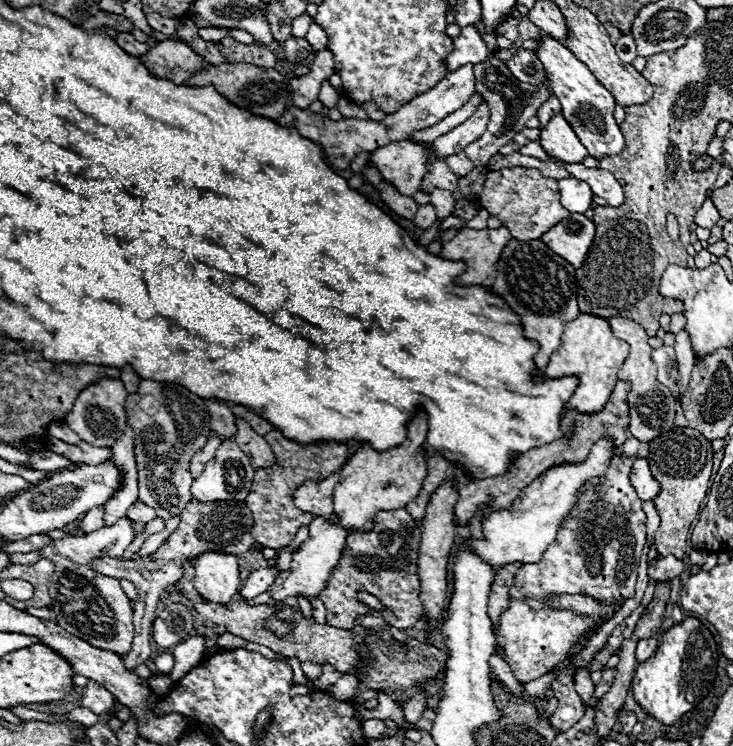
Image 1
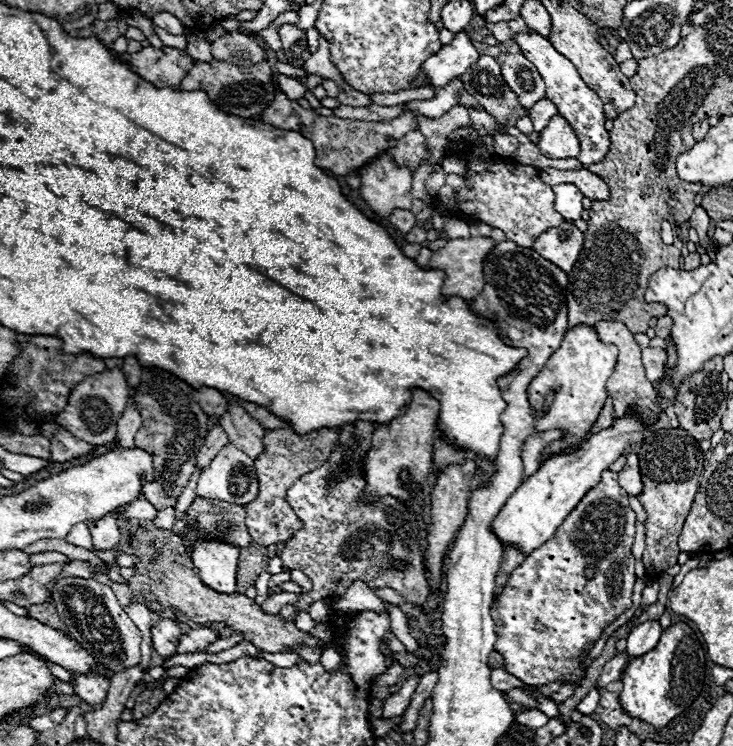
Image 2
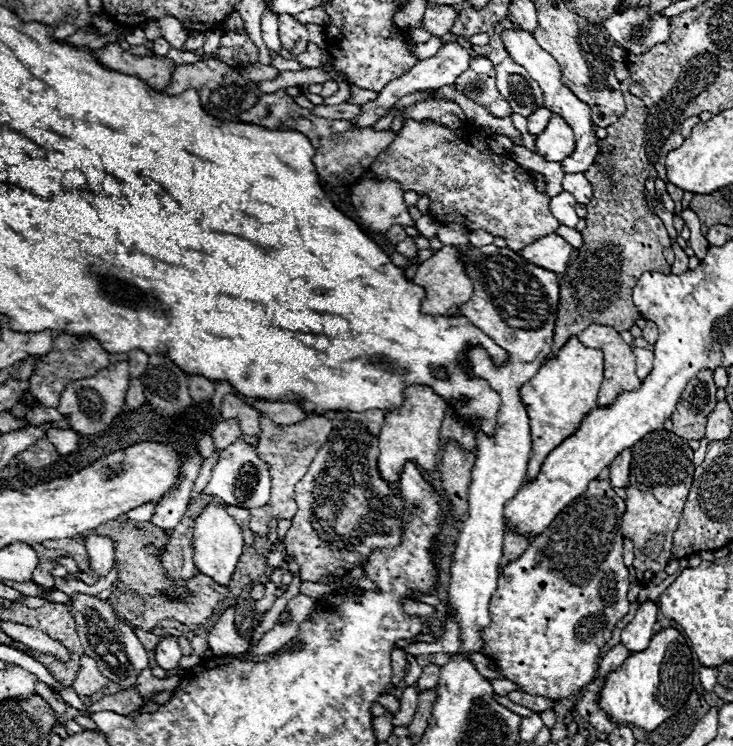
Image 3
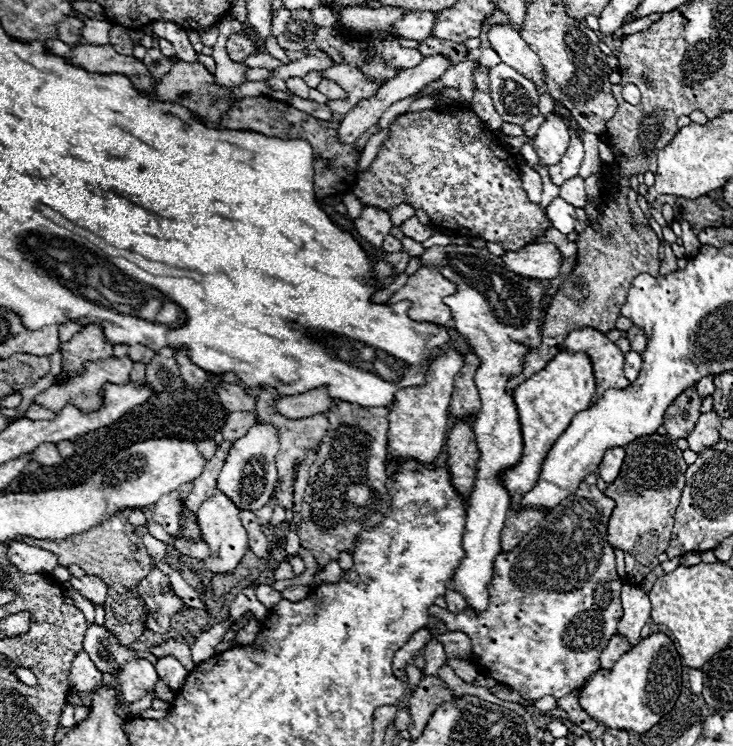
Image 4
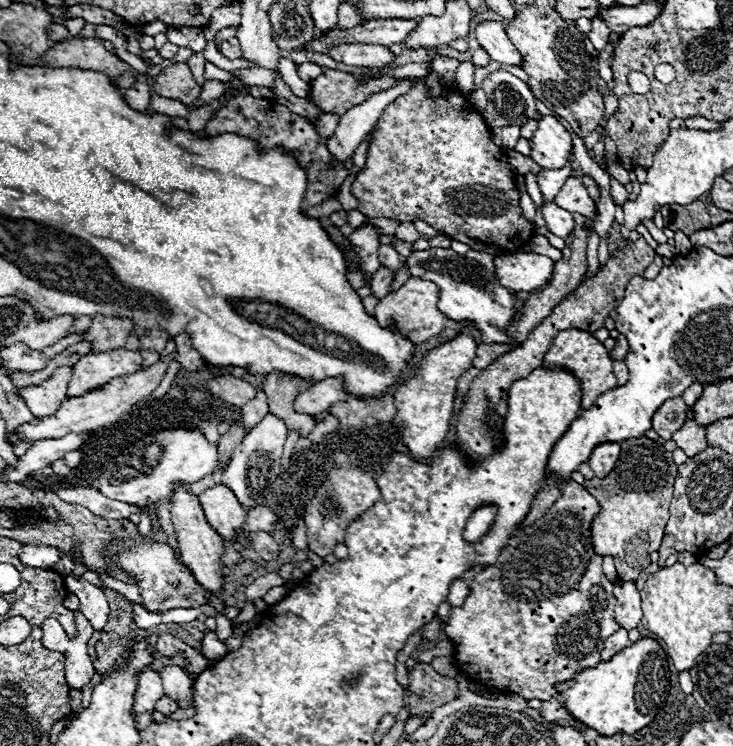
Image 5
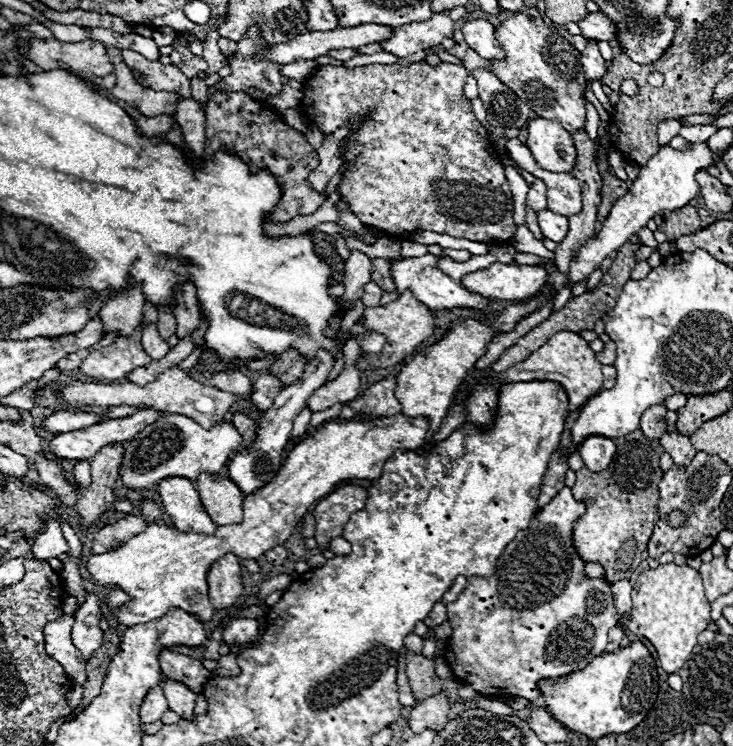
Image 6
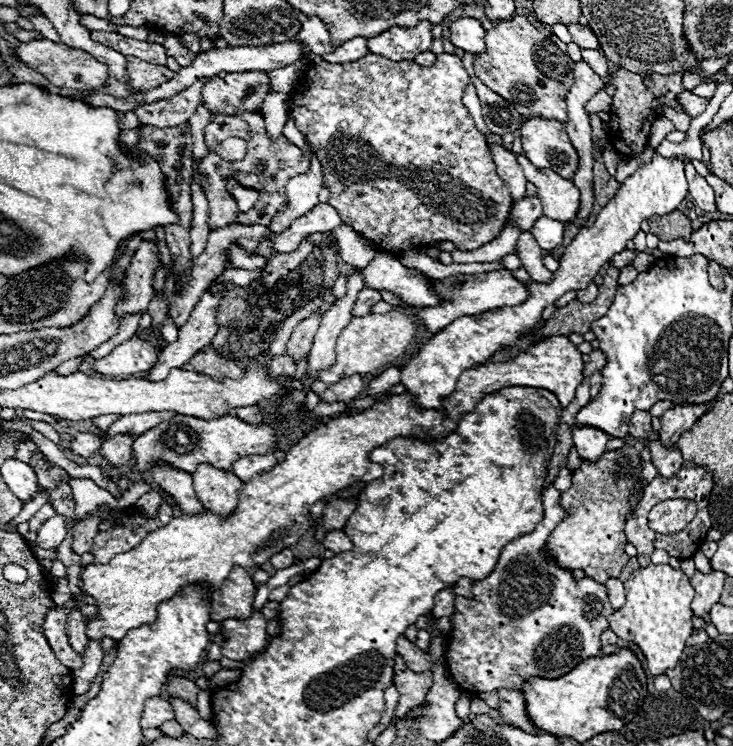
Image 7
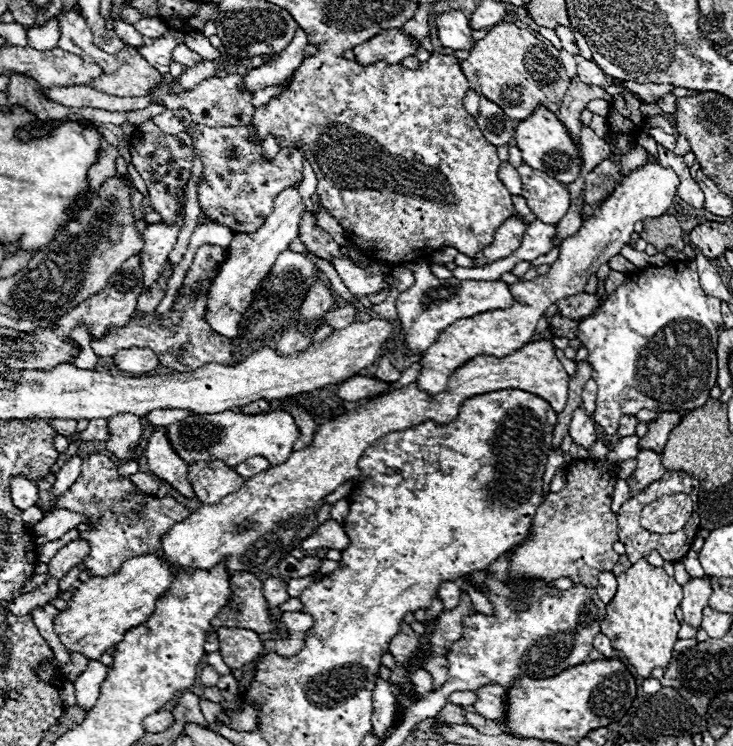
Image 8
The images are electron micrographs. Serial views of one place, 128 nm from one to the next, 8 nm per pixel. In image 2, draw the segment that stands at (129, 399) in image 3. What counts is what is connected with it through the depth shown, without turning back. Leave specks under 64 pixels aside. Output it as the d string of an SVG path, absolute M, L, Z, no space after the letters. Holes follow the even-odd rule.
M130 396L126 410L122 412L122 418L118 420L118 446L120 448L134 448L134 434L142 426L142 416L140 410L134 402L134 396Z

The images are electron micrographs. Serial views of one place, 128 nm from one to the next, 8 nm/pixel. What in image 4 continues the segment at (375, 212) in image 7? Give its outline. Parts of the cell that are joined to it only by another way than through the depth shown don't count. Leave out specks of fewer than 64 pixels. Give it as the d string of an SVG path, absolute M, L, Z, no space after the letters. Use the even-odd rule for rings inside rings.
M322 78L322 80L320 80L318 90L320 90L328 100L342 100L342 98L346 98L346 90L344 90L344 88L340 88L336 82L326 80L326 78ZM464 106L450 108L448 112L406 112L392 120L388 138L380 146L372 166L358 174L356 184L352 186L352 194L364 206L374 206L388 212L406 202L414 210L424 210L432 224L440 230L454 230L460 236L496 242L504 250L520 250L540 238L550 228L550 220L538 204L528 202L526 192L522 190L518 164L512 158L500 158L494 148L500 148L494 140L494 134L482 126L480 118L472 110Z

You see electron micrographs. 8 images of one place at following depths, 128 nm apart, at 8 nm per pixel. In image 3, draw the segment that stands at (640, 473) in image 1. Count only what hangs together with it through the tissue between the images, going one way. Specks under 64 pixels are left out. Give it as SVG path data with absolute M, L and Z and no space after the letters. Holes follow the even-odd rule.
M620 452L614 462L608 466L610 468L610 484L612 488L624 488L628 484L628 474L630 474L630 460L632 452Z

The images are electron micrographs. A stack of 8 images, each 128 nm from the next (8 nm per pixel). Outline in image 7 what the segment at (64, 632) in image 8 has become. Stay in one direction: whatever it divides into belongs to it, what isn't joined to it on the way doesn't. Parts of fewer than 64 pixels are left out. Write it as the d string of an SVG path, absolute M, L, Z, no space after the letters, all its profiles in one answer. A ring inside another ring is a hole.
M552 336L526 352L520 352L508 362L476 364L460 374L452 396L442 400L444 410L422 410L414 394L392 394L376 402L372 408L334 418L320 428L308 432L292 446L284 460L270 472L262 472L238 490L238 506L228 516L216 516L202 510L198 516L182 514L172 518L160 530L150 532L142 544L130 552L118 554L110 564L90 564L82 570L82 590L96 600L98 614L86 620L86 636L90 640L122 640L128 630L156 620L156 604L178 594L180 588L192 582L206 582L216 590L234 566L260 568L270 562L270 556L296 544L310 528L308 506L354 484L372 482L384 474L368 460L368 452L398 436L418 436L440 440L454 432L462 414L470 412L486 394L506 386L530 386L552 392L560 406L574 400L576 386L582 382L582 354L566 336Z

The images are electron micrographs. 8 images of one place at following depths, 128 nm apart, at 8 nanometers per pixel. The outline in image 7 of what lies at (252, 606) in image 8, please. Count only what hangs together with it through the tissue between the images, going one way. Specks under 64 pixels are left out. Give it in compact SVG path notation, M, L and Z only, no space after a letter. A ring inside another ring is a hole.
M234 566L230 576L222 582L220 590L212 596L210 620L222 622L228 618L246 620L252 616L252 602L256 594L256 584L242 566Z

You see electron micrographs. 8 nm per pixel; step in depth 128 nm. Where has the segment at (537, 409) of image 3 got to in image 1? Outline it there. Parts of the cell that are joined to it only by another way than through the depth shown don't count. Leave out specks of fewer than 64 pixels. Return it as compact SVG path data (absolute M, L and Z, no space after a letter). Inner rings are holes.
M580 314L576 320L566 324L562 346L550 356L550 362L544 370L544 378L562 378L562 376L578 376L578 388L566 402L566 410L576 410L582 414L598 412L608 400L616 386L616 374L622 368L622 362L628 356L628 344L614 338L608 326L608 320Z

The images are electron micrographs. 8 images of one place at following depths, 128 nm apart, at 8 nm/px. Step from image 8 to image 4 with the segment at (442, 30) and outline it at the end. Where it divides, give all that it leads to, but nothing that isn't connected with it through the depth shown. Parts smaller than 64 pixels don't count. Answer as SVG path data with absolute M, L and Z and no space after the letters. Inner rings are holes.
M494 24L488 30L488 42L504 64L516 68L518 72L522 72L526 78L530 78L536 84L540 92L540 114L550 114L556 102L546 92L544 72L542 72L538 56L528 48L528 44L524 44L518 30L506 24Z

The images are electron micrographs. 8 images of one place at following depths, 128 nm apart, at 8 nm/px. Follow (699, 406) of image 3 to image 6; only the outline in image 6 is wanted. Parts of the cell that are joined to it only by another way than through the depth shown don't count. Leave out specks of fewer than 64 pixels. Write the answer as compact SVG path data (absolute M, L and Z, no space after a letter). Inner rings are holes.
M658 406L658 408L648 408L642 416L640 416L640 430L642 434L652 440L652 438L660 438L666 432L666 408Z

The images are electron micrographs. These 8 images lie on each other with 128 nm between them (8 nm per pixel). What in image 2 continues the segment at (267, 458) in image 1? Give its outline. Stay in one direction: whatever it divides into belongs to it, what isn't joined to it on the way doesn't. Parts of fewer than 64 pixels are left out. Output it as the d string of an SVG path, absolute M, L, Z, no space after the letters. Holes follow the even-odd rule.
M230 402L218 424L228 434L230 444L234 444L246 456L256 458L262 452L264 428L254 418L250 418L250 414L242 406Z

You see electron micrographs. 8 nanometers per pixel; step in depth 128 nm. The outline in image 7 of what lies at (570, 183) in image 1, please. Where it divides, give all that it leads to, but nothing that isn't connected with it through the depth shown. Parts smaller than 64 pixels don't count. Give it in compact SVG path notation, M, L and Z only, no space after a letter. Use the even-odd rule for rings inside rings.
M542 216L538 222L534 222L534 226L532 226L530 232L532 232L534 240L538 242L538 246L548 252L548 250L556 248L558 244L562 244L562 238L564 238L564 224Z

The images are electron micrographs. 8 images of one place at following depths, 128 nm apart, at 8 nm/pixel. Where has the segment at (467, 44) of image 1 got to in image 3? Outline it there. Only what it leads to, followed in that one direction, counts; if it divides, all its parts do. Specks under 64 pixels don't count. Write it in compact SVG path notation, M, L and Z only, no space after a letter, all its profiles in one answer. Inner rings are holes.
M456 42L444 44L432 58L426 58L426 60L416 62L416 64L410 68L410 72L406 72L404 76L400 76L400 78L392 80L390 84L386 84L386 88L378 92L378 98L362 104L362 106L360 106L360 114L358 114L356 118L352 118L350 122L352 122L356 128L368 128L368 126L372 126L378 118L382 118L382 116L386 114L386 110L390 110L402 96L412 94L412 92L418 92L418 90L432 90L432 88L442 88L442 86L454 84L456 78L468 68L468 64L470 64L470 56L468 56L468 52L466 52L462 46L458 46Z

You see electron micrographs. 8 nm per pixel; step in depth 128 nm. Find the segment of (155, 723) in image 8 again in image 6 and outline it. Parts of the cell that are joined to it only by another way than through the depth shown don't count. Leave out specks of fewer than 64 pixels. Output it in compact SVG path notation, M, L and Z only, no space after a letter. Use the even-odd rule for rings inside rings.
M154 686L154 688L146 694L146 700L142 702L140 722L142 722L142 724L152 724L152 722L160 720L166 710L168 710L168 704L166 704L166 698L164 698L164 694L162 694L162 688L160 688L160 686Z

